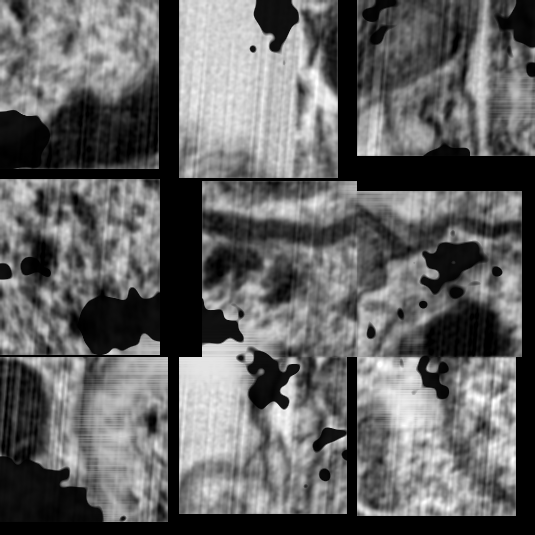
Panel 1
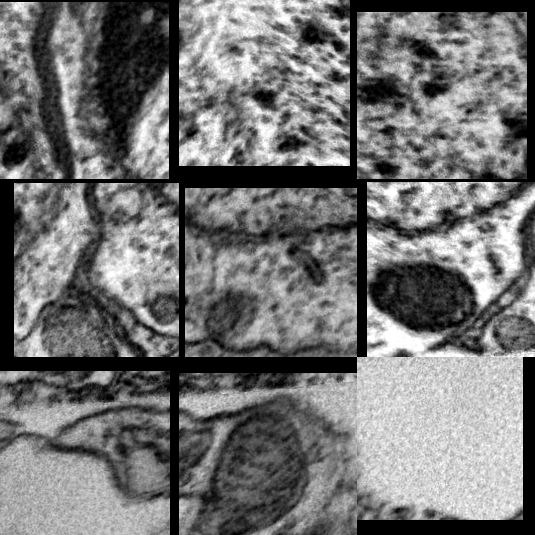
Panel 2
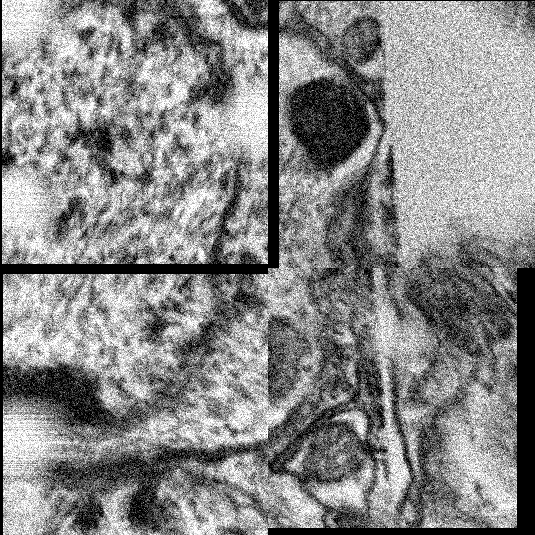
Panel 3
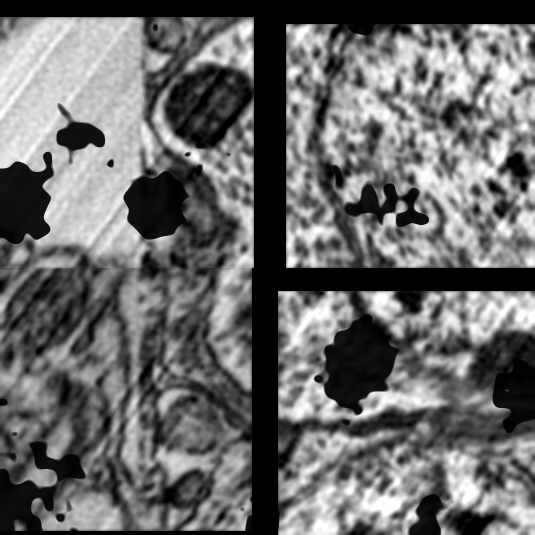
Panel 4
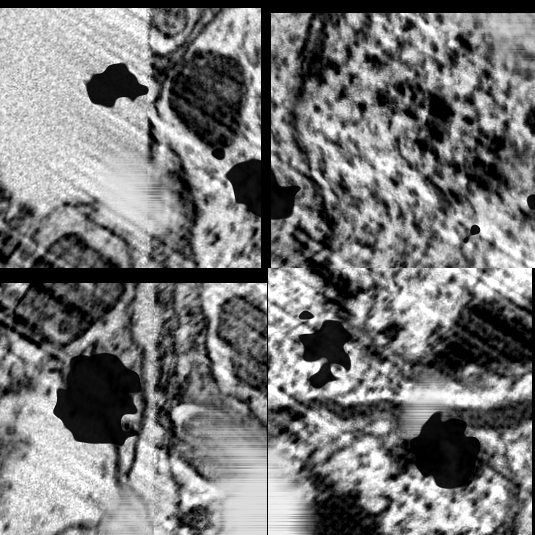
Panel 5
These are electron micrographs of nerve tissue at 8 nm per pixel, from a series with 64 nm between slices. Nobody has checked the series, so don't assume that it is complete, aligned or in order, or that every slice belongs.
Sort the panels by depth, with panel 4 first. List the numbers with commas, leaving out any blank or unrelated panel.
4, 3, 5, 1, 2

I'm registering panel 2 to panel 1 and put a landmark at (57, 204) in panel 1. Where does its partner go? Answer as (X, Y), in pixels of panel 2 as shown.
(430, 74)

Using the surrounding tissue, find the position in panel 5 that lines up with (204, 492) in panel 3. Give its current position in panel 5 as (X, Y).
(358, 442)

